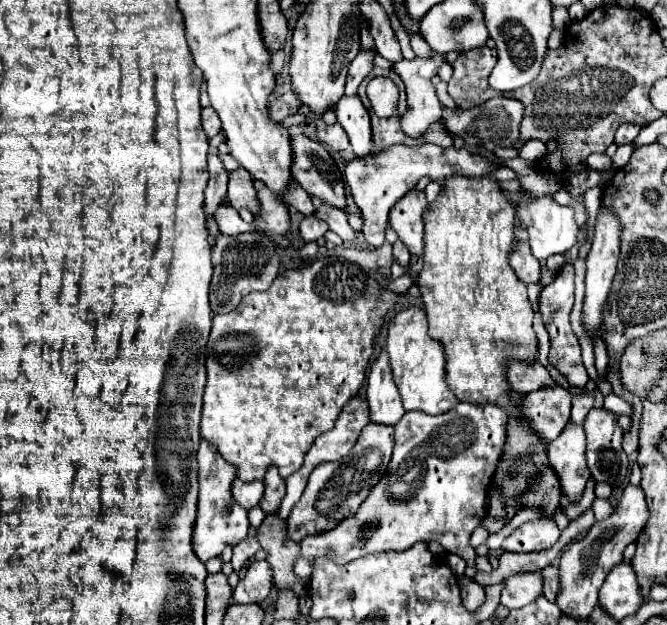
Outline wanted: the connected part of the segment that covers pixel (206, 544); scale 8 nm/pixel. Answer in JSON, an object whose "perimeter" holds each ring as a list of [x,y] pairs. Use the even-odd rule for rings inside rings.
{"perimeter":[[[200,443],[200,449],[196,453],[198,459],[198,483],[200,483],[200,493],[198,493],[198,513],[196,513],[196,523],[194,523],[194,535],[192,535],[192,547],[196,557],[206,563],[212,557],[218,557],[228,545],[236,545],[248,535],[248,511],[238,507],[234,503],[230,487],[232,481],[236,479],[234,467],[214,449],[210,443]]]}

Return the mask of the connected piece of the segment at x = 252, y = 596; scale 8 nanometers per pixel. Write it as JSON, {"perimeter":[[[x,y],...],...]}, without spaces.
{"perimeter":[[[254,561],[246,575],[240,579],[236,591],[234,591],[234,601],[236,603],[262,603],[266,595],[272,589],[272,571],[270,565],[262,561]]]}

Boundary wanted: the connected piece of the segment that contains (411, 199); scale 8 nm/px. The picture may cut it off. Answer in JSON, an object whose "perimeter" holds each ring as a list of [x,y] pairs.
{"perimeter":[[[414,189],[410,191],[410,195],[404,195],[390,211],[390,227],[398,233],[400,241],[412,255],[422,255],[424,249],[422,213],[426,211],[426,207],[428,201],[424,193]]]}

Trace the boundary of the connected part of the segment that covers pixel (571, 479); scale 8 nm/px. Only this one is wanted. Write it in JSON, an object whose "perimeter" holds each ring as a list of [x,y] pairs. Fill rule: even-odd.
{"perimeter":[[[568,423],[566,431],[562,431],[562,435],[558,435],[558,439],[554,439],[546,449],[550,465],[560,477],[564,495],[568,495],[572,503],[578,503],[590,477],[584,457],[586,451],[584,427],[574,427],[574,423]]]}

